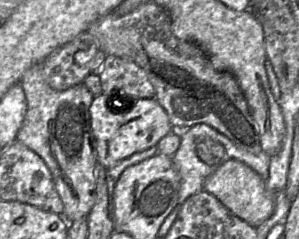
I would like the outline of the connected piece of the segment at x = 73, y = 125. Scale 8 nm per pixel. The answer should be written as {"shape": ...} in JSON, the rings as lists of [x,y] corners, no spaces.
{"shape":[[[42,63],[33,65],[22,76],[20,83],[25,93],[27,112],[17,133],[16,140],[38,154],[49,168],[55,188],[63,202],[62,216],[68,223],[87,218],[96,199],[95,140],[91,131],[90,105],[94,96],[82,83],[63,91],[52,89],[45,81]]]}

